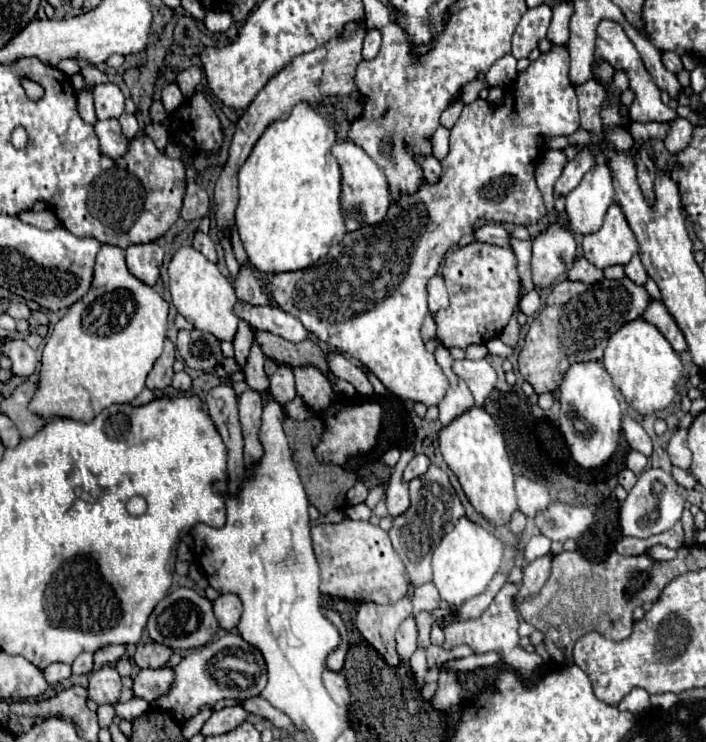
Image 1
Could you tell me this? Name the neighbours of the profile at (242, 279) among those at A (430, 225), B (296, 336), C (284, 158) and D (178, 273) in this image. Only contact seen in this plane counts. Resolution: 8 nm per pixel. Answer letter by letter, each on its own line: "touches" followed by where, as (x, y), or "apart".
A: touches (271, 299)
B: touches (254, 305)
C: touches (253, 267)
D: touches (234, 290)

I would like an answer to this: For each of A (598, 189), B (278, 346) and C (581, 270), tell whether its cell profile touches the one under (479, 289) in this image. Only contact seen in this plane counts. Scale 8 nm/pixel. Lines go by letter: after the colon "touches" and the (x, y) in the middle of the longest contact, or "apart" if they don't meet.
A: apart
B: apart
C: apart

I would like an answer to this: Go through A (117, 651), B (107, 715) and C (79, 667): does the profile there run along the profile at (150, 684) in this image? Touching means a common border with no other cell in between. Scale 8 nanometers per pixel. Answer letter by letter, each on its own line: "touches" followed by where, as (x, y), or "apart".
A: apart
B: apart
C: apart

